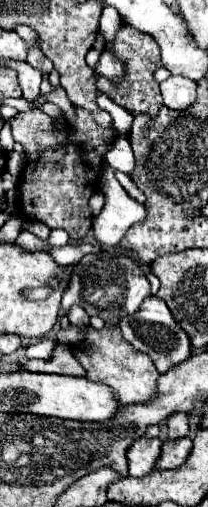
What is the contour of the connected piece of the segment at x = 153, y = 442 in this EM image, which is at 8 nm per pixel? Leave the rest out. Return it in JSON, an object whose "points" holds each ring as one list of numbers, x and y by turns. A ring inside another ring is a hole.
{"points":[[143,435,141,439,133,441,127,451,129,475,139,477,139,475,147,475,149,471,153,471,157,459,159,459,159,453,161,453,161,439,159,437,151,439,151,437]]}

